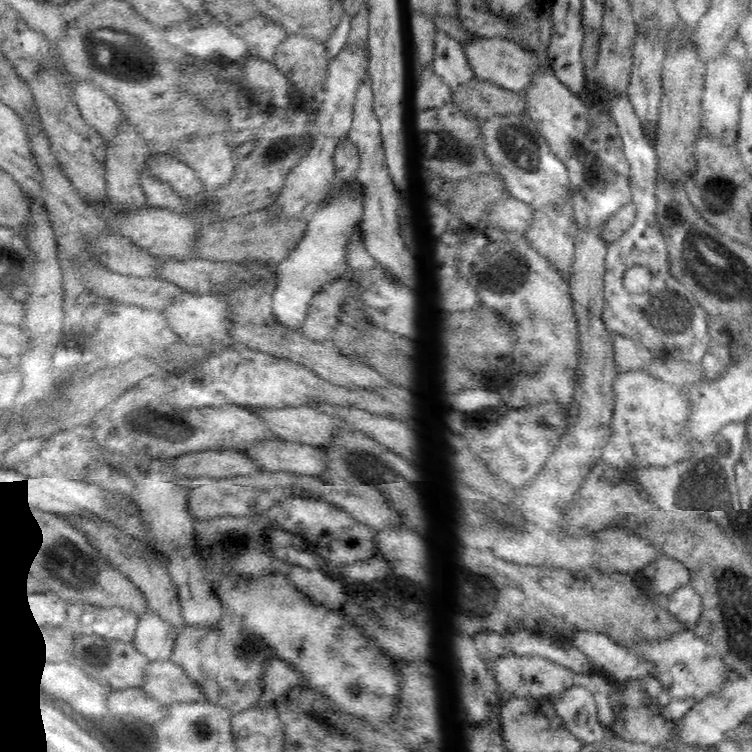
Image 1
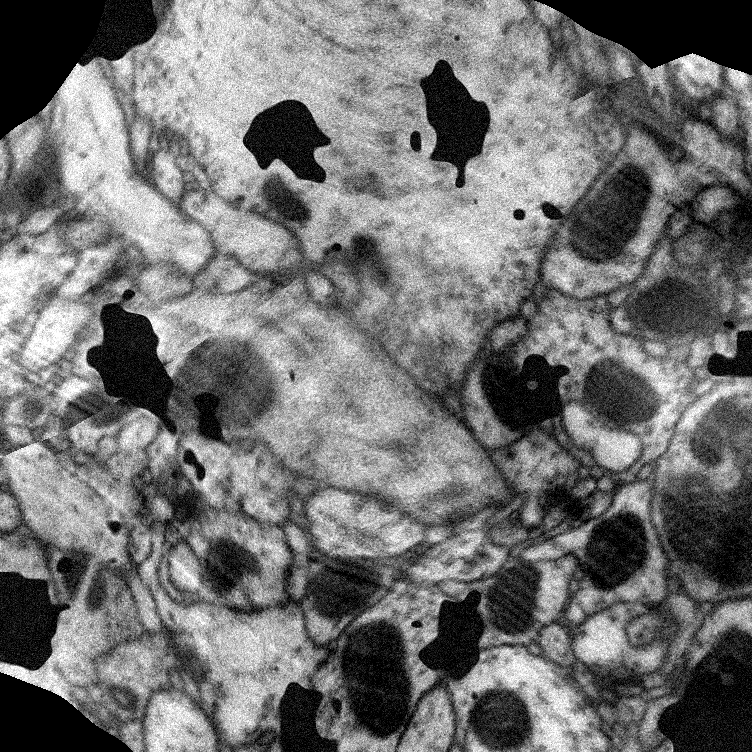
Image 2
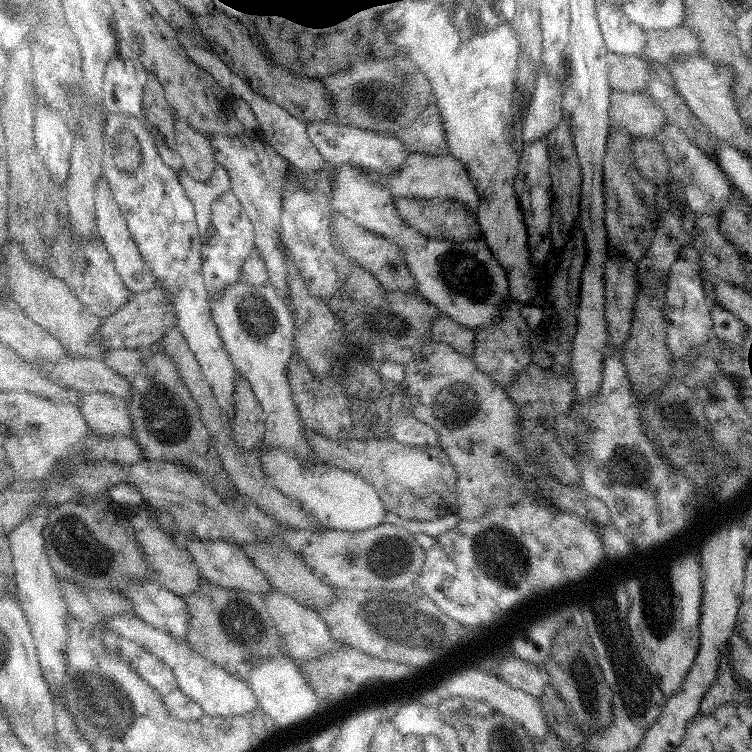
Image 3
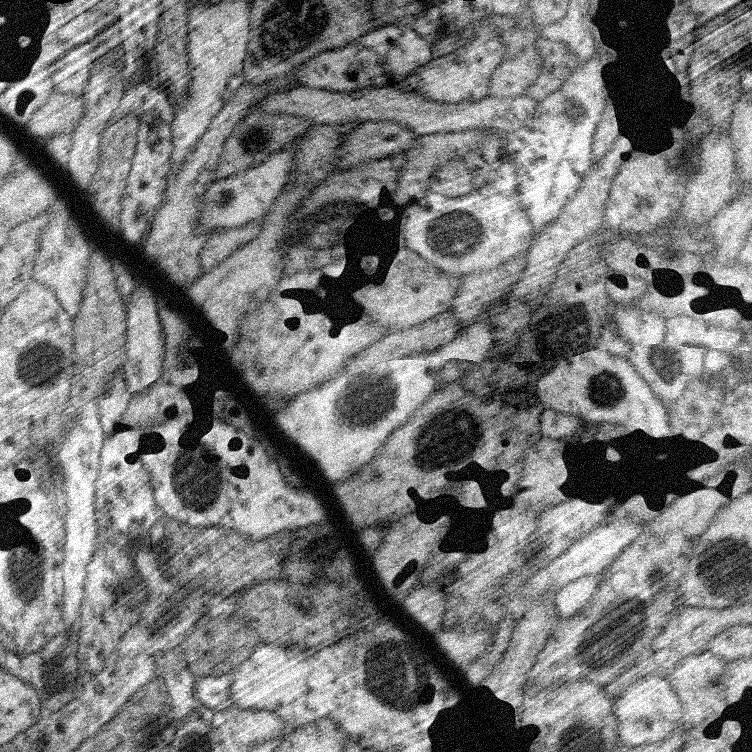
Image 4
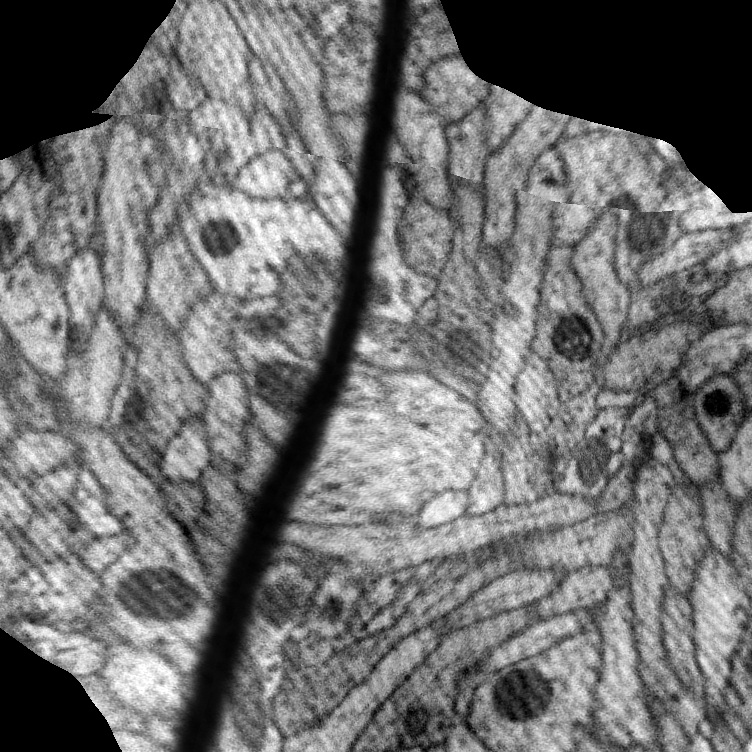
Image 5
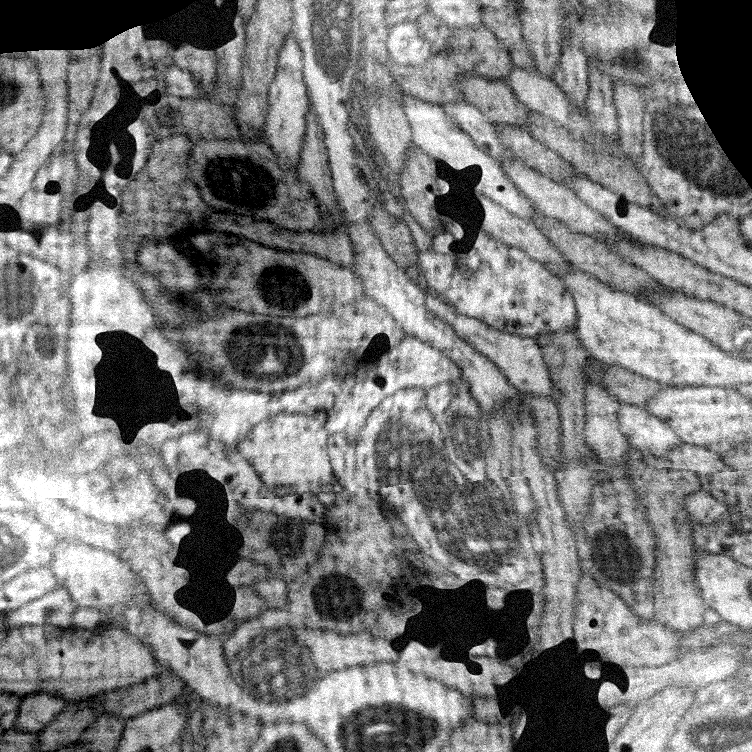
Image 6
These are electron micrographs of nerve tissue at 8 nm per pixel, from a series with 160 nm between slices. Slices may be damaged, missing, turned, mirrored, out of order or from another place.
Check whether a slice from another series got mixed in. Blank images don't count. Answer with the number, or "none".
2

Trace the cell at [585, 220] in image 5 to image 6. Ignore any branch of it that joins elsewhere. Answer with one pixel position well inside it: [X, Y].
[177, 82]

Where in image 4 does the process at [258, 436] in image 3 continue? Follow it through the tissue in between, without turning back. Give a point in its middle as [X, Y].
[477, 291]

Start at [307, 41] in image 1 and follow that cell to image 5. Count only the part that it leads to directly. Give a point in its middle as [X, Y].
[456, 83]

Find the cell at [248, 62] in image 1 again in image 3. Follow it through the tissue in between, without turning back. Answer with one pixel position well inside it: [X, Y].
[201, 195]

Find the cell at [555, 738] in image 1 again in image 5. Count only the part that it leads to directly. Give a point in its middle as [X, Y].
[141, 678]

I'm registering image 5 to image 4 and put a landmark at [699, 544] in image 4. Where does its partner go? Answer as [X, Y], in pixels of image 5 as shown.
[28, 247]

